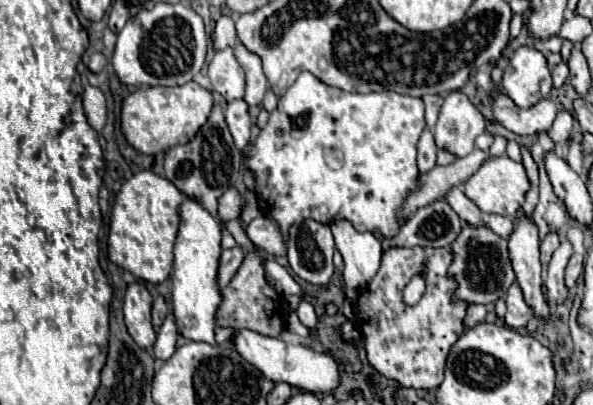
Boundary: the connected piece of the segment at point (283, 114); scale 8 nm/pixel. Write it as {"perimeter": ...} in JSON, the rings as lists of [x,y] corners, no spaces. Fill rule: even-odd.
{"perimeter":[[[301,72],[299,78],[295,80],[295,84],[281,96],[279,106],[275,112],[269,114],[269,122],[267,126],[261,130],[259,138],[255,144],[249,144],[245,148],[245,164],[247,168],[255,174],[257,180],[257,196],[267,212],[267,216],[271,216],[283,234],[289,232],[289,228],[293,224],[301,224],[305,220],[315,220],[315,222],[323,222],[323,224],[331,224],[337,218],[339,220],[349,220],[359,232],[379,232],[383,238],[393,238],[397,236],[399,228],[401,228],[401,218],[399,218],[399,210],[403,206],[403,202],[407,200],[407,196],[411,192],[417,190],[417,178],[419,178],[419,170],[417,170],[417,140],[421,136],[425,128],[425,116],[423,116],[423,102],[421,98],[411,98],[411,96],[399,96],[397,92],[371,92],[371,94],[357,94],[357,92],[343,92],[339,88],[331,88],[327,84],[323,84],[321,80],[317,80],[311,72]]]}

